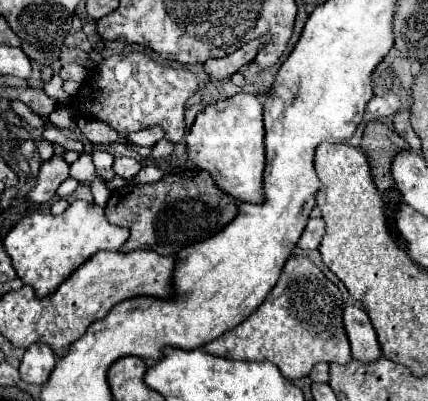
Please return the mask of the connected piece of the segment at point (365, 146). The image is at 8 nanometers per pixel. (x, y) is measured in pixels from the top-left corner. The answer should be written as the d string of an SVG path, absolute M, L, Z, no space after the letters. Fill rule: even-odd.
M369 121L365 125L361 149L369 155L371 167L373 167L373 159L375 159L373 175L375 175L375 185L379 191L387 191L395 185L393 175L391 175L391 163L393 163L395 155L401 151L411 151L407 141L381 121Z

